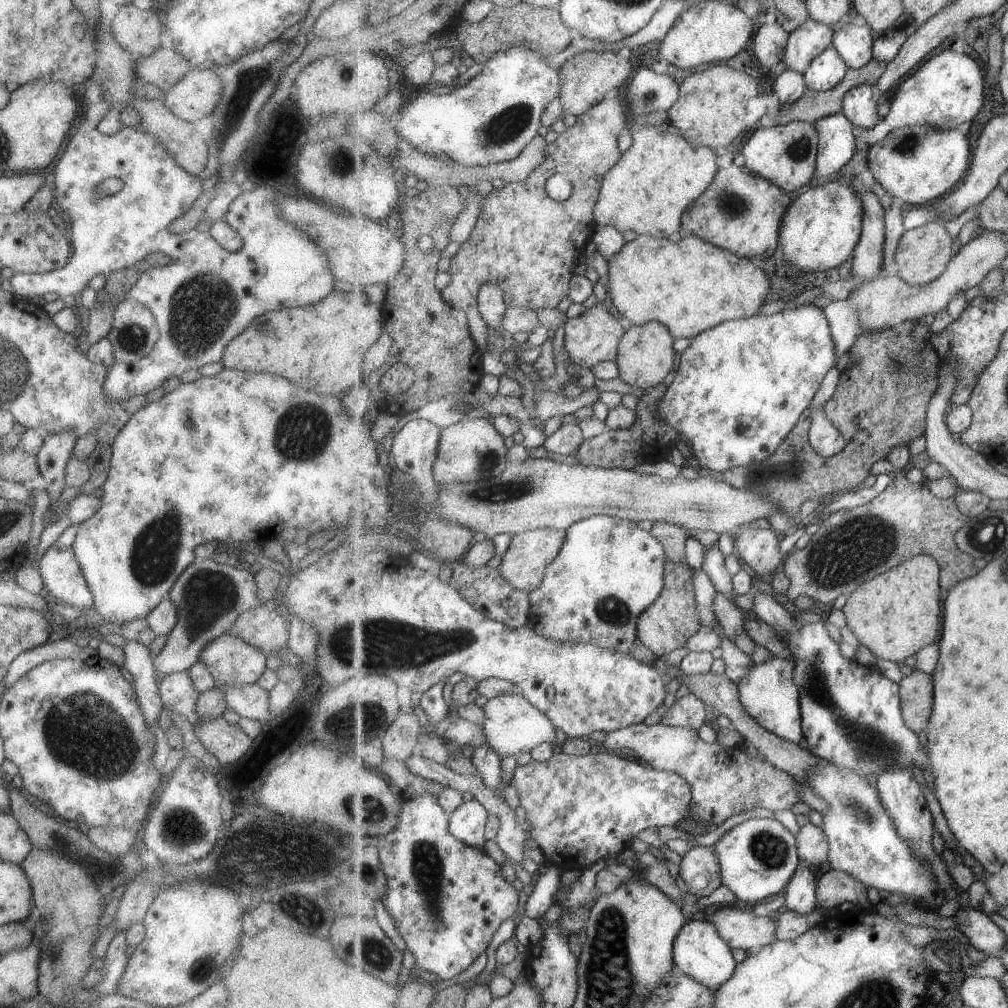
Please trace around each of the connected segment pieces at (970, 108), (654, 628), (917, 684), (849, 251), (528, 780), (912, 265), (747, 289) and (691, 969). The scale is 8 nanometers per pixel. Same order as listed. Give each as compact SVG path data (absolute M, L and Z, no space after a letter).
M949 49L933 56L923 67L900 86L892 98L892 109L888 120L874 128L860 130L858 138L872 146L884 140L897 128L914 125L934 125L943 129L962 127L982 112L986 104L986 81L982 66L966 53L956 53Z
M670 561L665 564L665 589L659 599L642 613L639 622L641 642L660 658L667 658L674 650L686 647L693 636L703 627L702 615L697 599L694 571L688 563Z
M916 668L900 683L907 723L916 732L927 730L936 707L935 675Z
M836 178L817 185L812 184L795 196L794 203L785 216L781 232L784 259L789 264L795 264L806 272L818 272L838 268L848 258L854 257L856 247L862 240L866 211L861 195L849 181L851 180Z
M604 749L598 754L590 753L584 756L574 756L566 752L556 753L554 758L551 758L545 763L533 759L530 764L517 768L514 782L520 794L521 804L526 810L526 814L528 814L527 822L530 822L532 826L533 836L536 837L537 842L546 853L546 858L548 858L547 864L555 865L563 872L576 868L586 870L592 863L602 861L609 856L618 859L618 856L621 855L627 847L631 846L634 838L638 837L642 831L652 827L676 826L678 822L686 819L689 814L690 803L693 800L693 784L690 783L686 777L670 771L657 769L636 757L633 757L633 760L628 760L628 758L619 756L619 753Z
M941 222L928 223L920 228L906 231L897 252L900 267L898 275L914 286L933 283L948 270L950 263L953 262L956 255L954 246L953 233L949 231L946 224Z
M694 234L679 242L672 242L668 237L640 235L608 262L608 271L608 297L616 312L628 318L633 325L663 322L670 327L676 339L695 339L720 323L756 316L772 292L772 280L768 274L764 274L760 263L738 256Z
M691 919L678 935L674 954L676 968L696 977L702 981L702 984L710 985L710 988L715 988L716 990L734 976L739 965L736 962L736 958L734 958L731 945L722 936L717 924L712 921Z

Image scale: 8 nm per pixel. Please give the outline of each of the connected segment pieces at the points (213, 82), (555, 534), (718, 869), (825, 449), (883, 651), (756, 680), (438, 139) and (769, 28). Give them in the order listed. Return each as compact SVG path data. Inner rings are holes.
M193 68L166 94L166 108L179 119L194 123L210 118L221 99L223 80L213 70Z
M537 528L518 533L505 552L500 572L516 587L533 593L542 586L547 568L561 555L569 535L568 529Z
M714 846L690 849L680 866L684 881L697 898L710 896L723 885L721 858Z
M834 367L826 375L822 388L814 396L809 408L812 410L812 428L809 430L808 439L814 450L824 457L833 457L841 453L847 445L846 438L829 419L825 408L836 394L842 377L841 368Z
M918 555L899 564L848 596L842 609L848 626L876 657L904 662L923 648L938 643L940 628L944 628L942 595L946 593L940 586L940 576L942 568L932 555Z
M774 656L764 664L753 663L750 674L738 684L741 702L758 723L787 741L802 742L805 738L802 693L795 679L795 664L790 659Z
M529 48L507 49L485 63L483 71L465 87L459 87L445 95L432 94L427 89L420 89L400 108L394 121L407 147L418 148L429 155L444 152L459 163L477 168L513 161L526 150L540 134L544 111L556 97L561 96L561 70L565 64L556 69L548 64L542 53Z
M776 22L764 24L755 36L755 54L764 67L768 69L785 60L785 54L791 32Z

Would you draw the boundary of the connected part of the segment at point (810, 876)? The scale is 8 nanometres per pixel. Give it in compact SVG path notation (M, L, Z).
M804 859L787 886L786 907L787 910L802 914L810 914L817 909L819 881L811 866Z

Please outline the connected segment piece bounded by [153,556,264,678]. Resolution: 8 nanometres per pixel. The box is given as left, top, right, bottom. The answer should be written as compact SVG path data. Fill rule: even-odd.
M198 557L174 581L169 597L177 610L177 623L167 635L162 652L153 659L158 677L188 670L201 660L203 648L220 635L229 632L234 621L249 610L256 610L264 602L257 593L255 574L250 569L236 568L228 563Z

